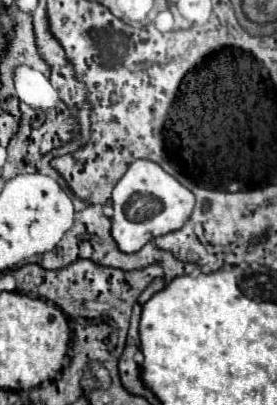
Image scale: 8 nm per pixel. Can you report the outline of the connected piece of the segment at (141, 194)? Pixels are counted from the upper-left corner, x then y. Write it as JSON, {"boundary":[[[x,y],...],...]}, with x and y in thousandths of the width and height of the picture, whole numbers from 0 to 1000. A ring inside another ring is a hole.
{"boundary":[[[495,393],[408,467],[408,560],[401,580],[444,625],[487,625],[545,590],[639,570],[668,556],[704,506],[704,481],[632,437],[596,427],[538,393]]]}

